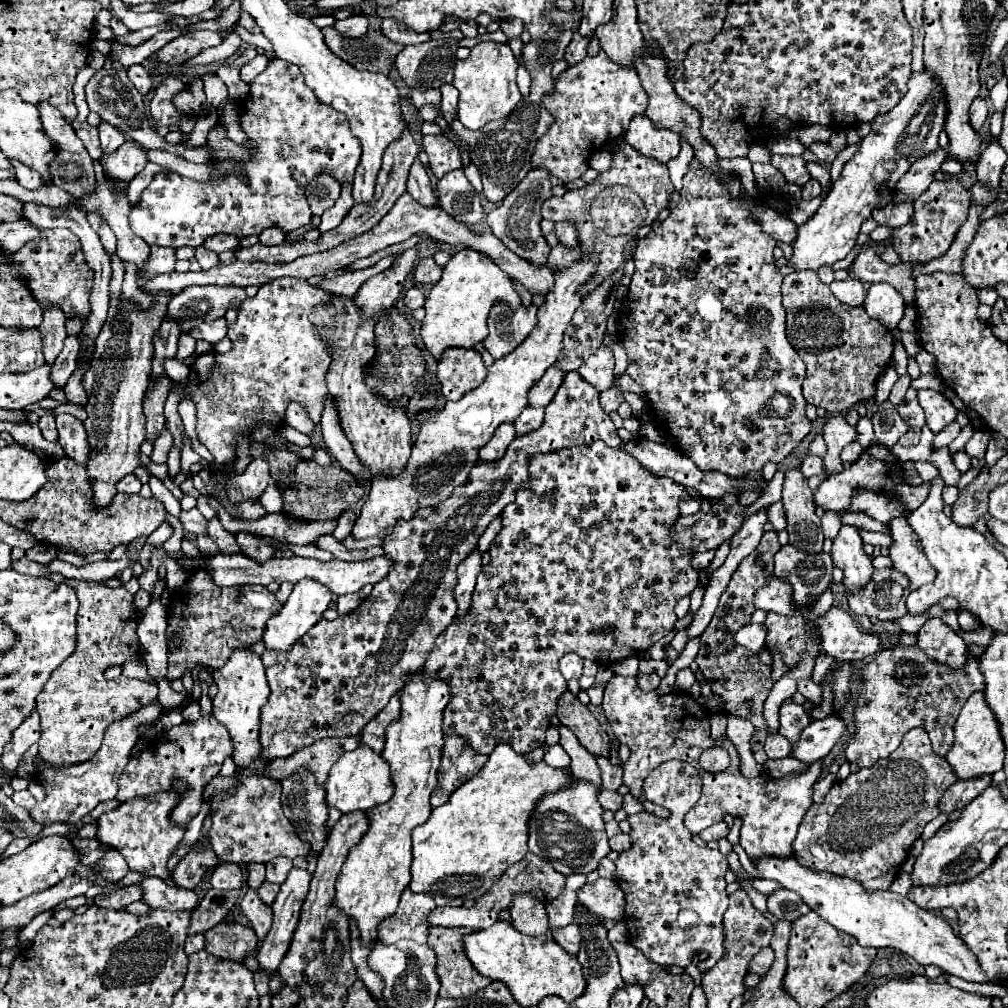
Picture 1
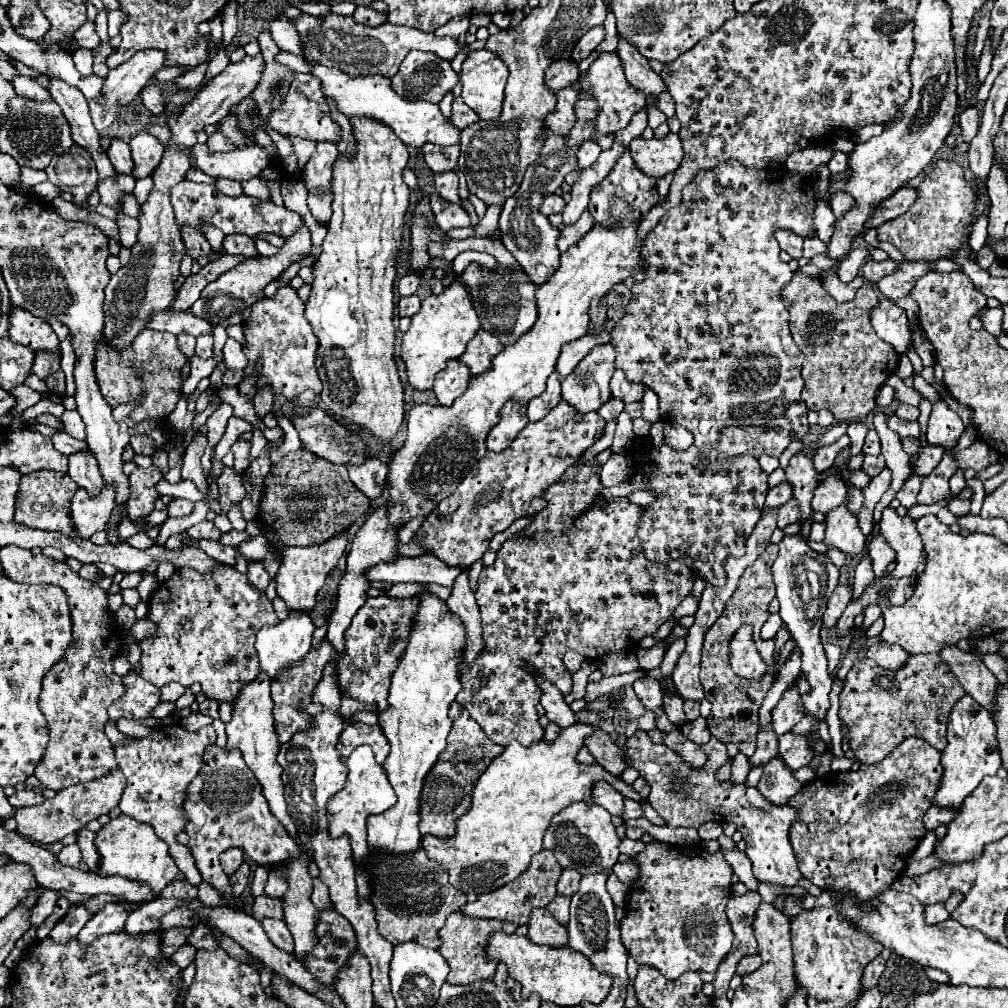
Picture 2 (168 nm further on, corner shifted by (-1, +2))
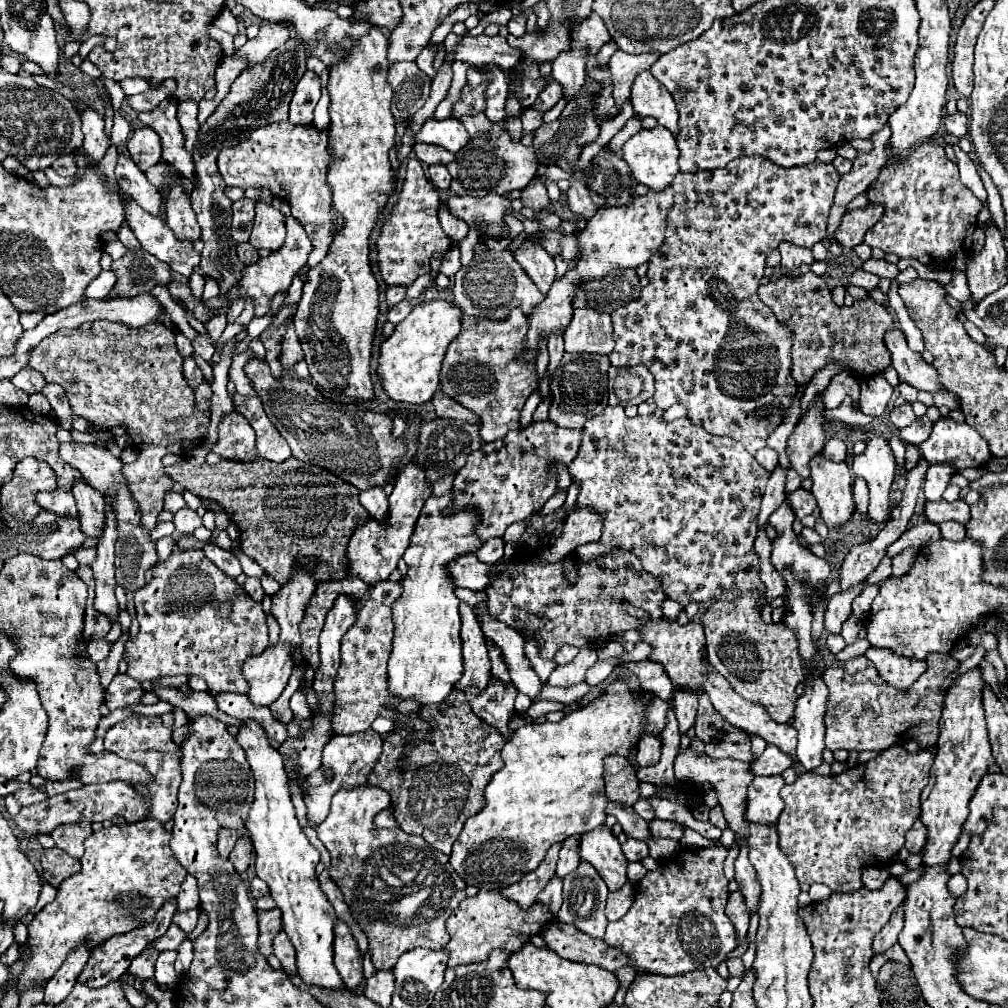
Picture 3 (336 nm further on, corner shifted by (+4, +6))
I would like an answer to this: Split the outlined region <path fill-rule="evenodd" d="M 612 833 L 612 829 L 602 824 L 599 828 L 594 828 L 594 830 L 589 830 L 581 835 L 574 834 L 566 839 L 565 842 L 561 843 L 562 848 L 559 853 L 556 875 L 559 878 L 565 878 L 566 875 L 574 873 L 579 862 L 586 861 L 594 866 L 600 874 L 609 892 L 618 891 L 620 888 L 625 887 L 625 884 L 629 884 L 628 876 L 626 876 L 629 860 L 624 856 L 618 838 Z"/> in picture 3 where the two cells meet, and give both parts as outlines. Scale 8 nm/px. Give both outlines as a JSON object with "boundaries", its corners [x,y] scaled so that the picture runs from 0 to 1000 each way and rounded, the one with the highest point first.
{"boundaries":[[[[600,817],[576,827],[574,850],[592,863],[604,885],[624,877],[621,869],[624,853],[619,849],[613,831]]],[[[569,827],[557,836],[558,841],[556,842],[552,863],[552,868],[555,871],[561,871],[562,868],[569,866],[574,855],[576,855],[574,850],[574,832],[576,832],[576,828]]]]}

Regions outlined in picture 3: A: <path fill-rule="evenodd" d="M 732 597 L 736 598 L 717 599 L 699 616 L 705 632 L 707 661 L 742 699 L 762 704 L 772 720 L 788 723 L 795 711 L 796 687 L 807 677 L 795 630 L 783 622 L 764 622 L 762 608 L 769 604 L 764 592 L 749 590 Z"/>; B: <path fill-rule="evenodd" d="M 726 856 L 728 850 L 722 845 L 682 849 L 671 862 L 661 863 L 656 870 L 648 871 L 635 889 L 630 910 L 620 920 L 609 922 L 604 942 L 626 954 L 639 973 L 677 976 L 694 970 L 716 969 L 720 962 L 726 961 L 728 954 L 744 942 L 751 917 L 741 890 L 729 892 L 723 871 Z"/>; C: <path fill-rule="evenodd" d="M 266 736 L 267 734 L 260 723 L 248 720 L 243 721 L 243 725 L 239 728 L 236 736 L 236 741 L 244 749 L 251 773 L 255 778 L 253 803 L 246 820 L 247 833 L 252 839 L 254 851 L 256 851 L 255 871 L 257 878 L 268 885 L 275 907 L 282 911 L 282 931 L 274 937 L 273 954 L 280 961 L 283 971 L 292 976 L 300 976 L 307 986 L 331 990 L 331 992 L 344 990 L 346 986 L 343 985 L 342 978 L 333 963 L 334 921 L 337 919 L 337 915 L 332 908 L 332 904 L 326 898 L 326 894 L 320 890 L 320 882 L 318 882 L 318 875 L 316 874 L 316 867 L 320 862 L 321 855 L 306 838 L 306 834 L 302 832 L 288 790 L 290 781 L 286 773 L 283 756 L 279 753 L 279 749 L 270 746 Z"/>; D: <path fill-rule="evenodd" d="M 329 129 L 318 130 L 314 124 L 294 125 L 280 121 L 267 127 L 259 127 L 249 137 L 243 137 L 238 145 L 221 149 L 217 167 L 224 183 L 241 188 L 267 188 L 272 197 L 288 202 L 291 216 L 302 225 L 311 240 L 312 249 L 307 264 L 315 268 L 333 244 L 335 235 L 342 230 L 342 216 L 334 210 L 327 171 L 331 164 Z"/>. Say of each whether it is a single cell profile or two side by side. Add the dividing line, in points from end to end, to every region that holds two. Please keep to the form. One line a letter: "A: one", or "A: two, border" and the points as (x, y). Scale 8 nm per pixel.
A: one
B: two, border (730, 893), (724, 910), (736, 930), (736, 943), (738, 945)
C: two, border (283, 930), (294, 948), (297, 974)
D: one

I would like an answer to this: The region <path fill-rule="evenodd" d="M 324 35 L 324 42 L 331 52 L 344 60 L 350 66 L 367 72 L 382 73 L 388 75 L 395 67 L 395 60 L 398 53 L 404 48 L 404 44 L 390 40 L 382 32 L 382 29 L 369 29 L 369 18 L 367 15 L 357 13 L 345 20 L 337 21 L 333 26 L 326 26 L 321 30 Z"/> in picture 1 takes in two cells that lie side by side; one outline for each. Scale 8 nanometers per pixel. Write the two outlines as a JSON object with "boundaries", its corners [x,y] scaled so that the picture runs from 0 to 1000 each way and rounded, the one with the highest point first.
{"boundaries":[[[[360,12],[354,13],[352,16],[334,21],[330,26],[332,26],[341,36],[356,38],[365,32],[366,18],[364,18],[364,15],[361,15]]],[[[323,26],[318,32],[324,48],[335,59],[358,70],[385,74],[392,66],[393,56],[401,48],[401,44],[383,37],[379,29],[366,29],[356,38],[341,36],[332,26]]]]}

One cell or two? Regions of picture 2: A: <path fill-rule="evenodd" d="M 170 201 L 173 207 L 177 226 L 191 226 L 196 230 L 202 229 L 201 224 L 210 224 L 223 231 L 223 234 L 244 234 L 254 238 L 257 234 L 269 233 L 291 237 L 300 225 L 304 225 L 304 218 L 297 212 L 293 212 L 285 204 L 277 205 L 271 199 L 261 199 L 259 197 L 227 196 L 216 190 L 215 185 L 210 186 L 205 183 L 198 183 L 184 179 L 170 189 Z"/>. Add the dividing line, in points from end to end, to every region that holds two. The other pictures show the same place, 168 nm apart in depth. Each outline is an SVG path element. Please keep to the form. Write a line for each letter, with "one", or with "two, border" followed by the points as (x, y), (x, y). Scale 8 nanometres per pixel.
A: one

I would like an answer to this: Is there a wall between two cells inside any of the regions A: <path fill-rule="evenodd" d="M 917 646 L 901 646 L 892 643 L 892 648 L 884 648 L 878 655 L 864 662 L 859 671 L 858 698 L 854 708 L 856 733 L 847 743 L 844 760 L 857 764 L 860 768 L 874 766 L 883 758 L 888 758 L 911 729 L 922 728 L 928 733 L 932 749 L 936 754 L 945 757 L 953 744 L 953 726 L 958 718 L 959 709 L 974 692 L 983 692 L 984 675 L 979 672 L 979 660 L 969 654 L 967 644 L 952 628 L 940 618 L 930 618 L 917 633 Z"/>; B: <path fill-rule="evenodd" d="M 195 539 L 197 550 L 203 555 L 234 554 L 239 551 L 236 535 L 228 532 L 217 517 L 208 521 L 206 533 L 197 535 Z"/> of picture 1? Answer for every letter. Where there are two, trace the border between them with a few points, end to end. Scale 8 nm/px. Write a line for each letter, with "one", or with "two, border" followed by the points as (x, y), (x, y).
A: two, border (917, 644), (933, 661), (942, 663), (952, 670), (963, 667), (968, 661), (969, 654)
B: two, border (206, 532), (214, 542), (221, 552)

